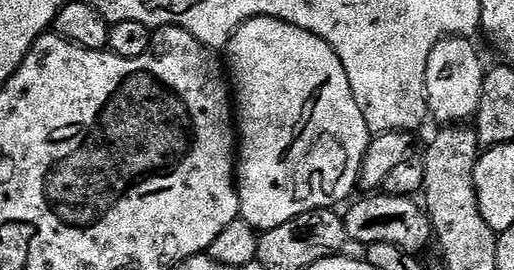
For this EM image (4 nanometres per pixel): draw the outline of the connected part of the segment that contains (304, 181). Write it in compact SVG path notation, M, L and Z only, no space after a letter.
M254 18L241 24L241 28L237 28L237 32L232 36L231 43L227 45L225 51L225 66L233 83L233 114L237 119L237 189L239 213L242 218L256 232L262 232L277 228L297 216L309 213L310 210L326 210L338 207L338 202L346 203L352 197L350 194L356 193L361 164L365 160L365 152L371 143L373 132L367 126L365 116L361 116L361 108L357 108L353 88L349 88L349 76L345 76L345 68L337 52L333 52L333 48L329 48L325 40L313 36L313 32L305 32L293 24L285 24L276 18Z

